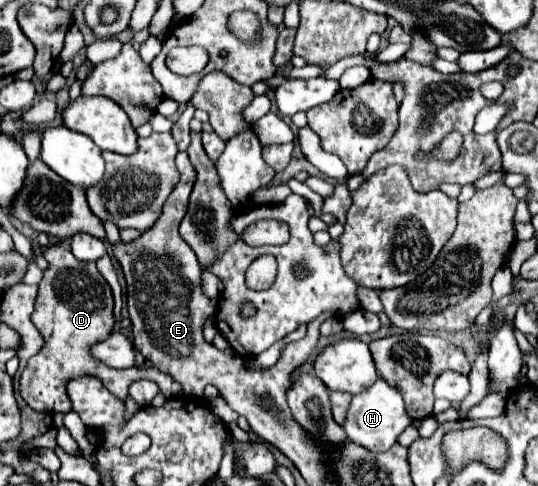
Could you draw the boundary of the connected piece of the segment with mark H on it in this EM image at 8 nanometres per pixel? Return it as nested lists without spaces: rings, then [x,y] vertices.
[[[376,381],[366,391],[352,397],[350,407],[346,411],[346,419],[342,423],[342,429],[346,435],[356,441],[358,445],[364,445],[368,451],[388,451],[396,441],[398,435],[412,423],[412,419],[404,411],[402,397],[396,389],[392,389],[386,381]]]

